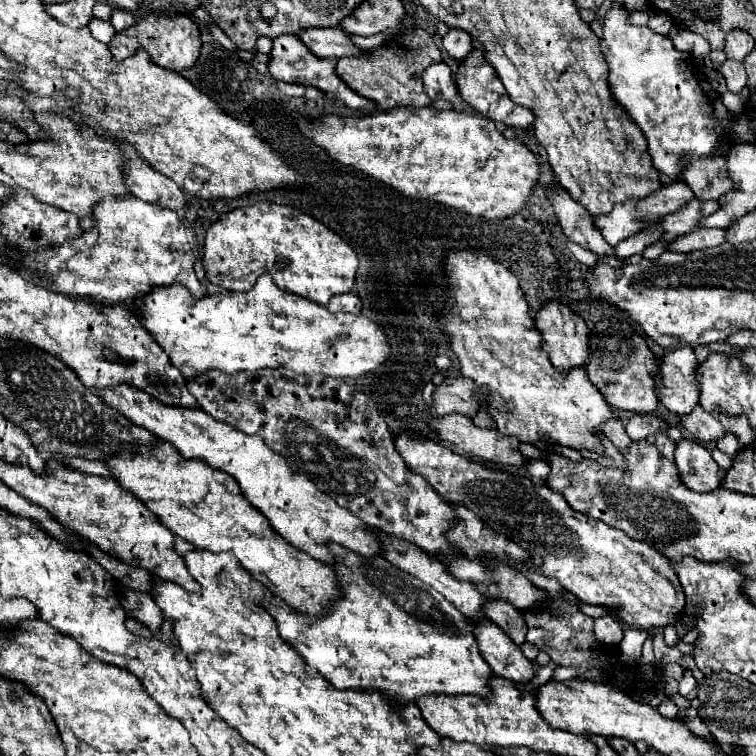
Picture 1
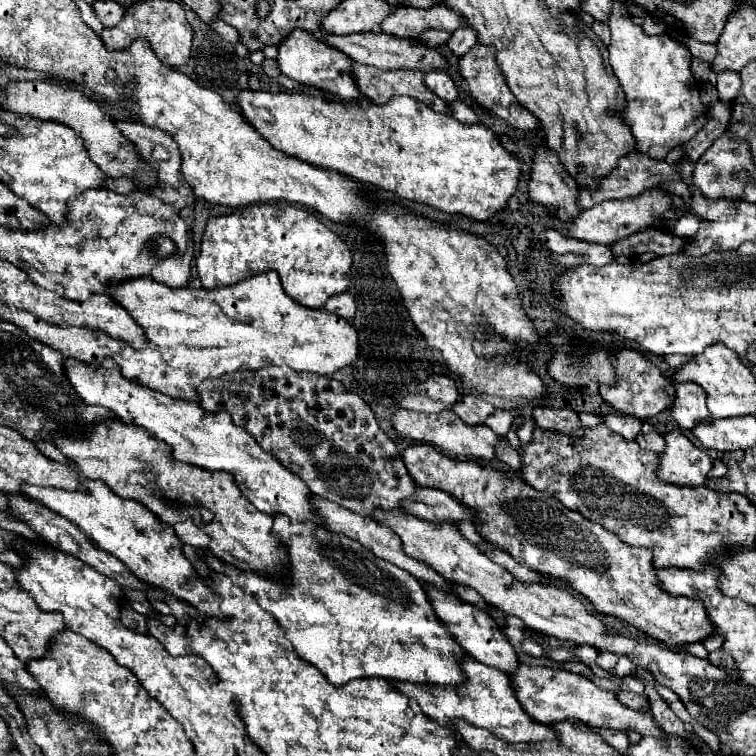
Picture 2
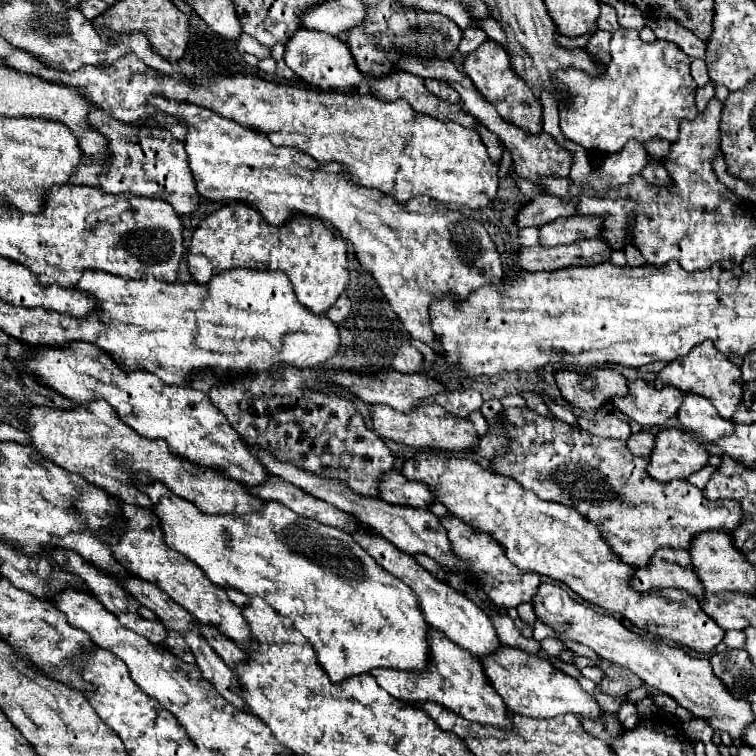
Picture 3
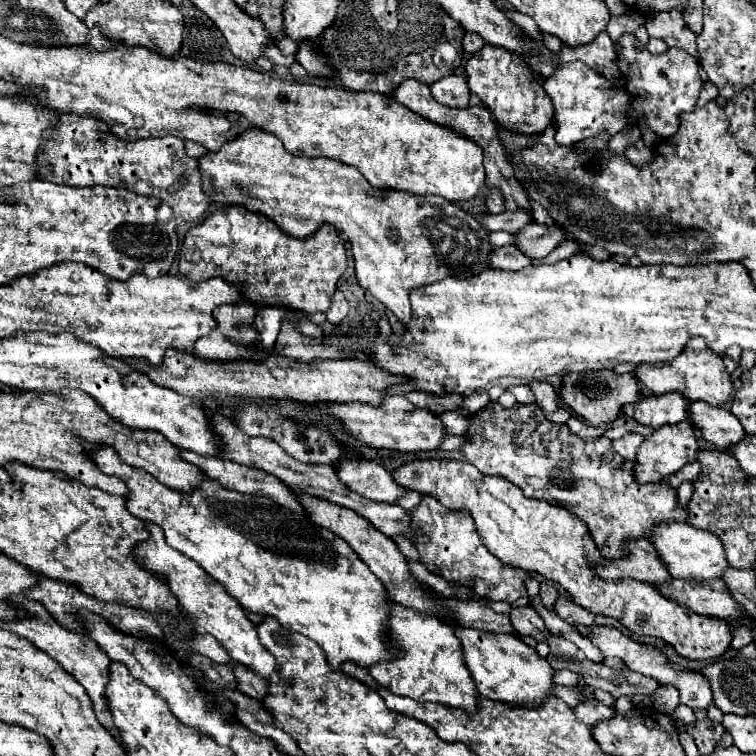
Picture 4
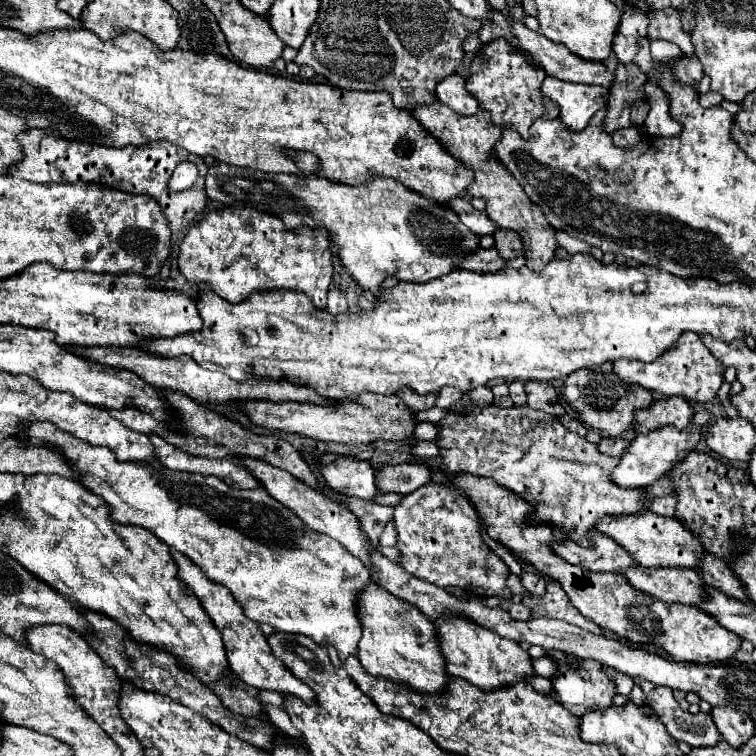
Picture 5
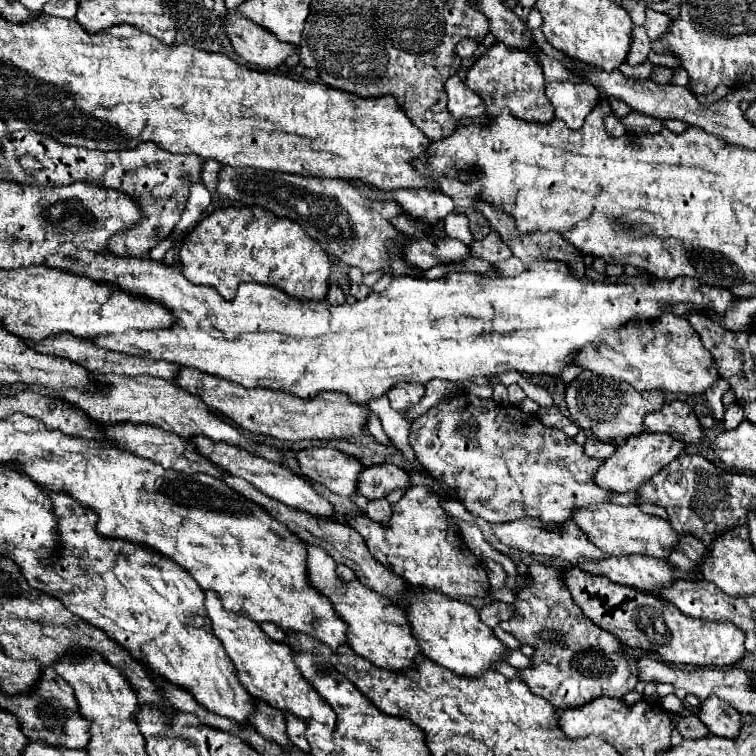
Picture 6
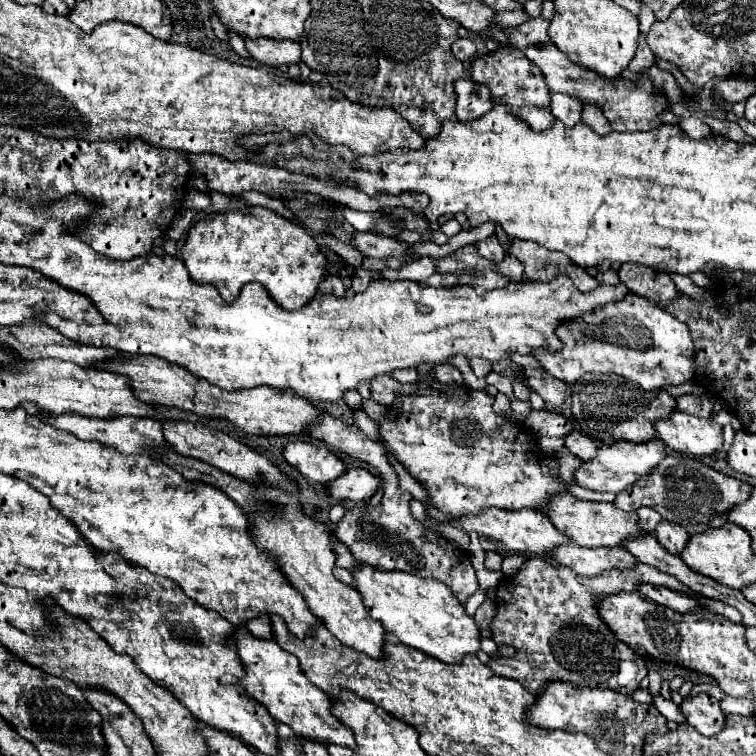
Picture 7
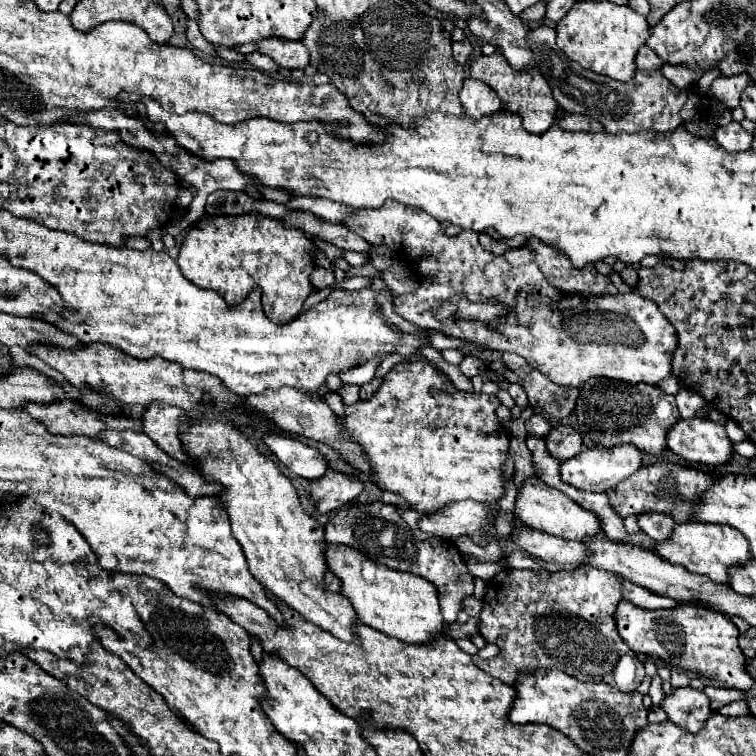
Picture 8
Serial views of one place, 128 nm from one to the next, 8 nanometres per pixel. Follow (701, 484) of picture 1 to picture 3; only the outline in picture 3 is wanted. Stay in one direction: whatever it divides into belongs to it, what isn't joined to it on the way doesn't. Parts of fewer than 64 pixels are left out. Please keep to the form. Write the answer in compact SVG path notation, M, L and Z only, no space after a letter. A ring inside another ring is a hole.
M666 428L660 430L654 438L654 448L650 454L650 466L646 472L658 480L684 480L692 472L698 472L706 460L708 450L694 436L684 432L682 428Z

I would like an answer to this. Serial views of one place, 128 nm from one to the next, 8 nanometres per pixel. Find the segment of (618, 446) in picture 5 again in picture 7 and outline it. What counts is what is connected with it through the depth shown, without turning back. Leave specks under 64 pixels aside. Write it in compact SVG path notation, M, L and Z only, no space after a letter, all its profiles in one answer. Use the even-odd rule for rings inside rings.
M572 430L566 438L564 438L564 446L580 460L590 460L596 450L598 450L598 444L586 436L586 434L580 434L580 430Z

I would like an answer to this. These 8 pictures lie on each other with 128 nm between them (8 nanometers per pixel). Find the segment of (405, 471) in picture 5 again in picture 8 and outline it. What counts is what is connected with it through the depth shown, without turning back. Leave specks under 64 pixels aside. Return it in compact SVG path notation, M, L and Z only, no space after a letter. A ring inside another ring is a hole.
M328 470L322 478L310 484L310 496L316 502L318 512L322 514L340 510L344 504L356 498L362 490L364 486L360 480L334 470Z

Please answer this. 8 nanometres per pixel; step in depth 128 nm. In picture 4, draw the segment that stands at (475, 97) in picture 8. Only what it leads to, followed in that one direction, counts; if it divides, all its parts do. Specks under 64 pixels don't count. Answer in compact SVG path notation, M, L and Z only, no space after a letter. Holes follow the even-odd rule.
M450 74L444 76L440 80L436 80L436 84L430 86L432 96L436 102L450 106L450 108L468 108L470 106L470 90L466 84L466 78Z

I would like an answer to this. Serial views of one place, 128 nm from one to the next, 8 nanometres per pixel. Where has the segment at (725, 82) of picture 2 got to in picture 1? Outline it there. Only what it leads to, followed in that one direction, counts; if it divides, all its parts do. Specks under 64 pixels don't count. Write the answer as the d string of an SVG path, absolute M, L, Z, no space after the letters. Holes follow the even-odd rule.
M726 60L726 62L720 66L718 72L724 76L728 90L732 90L734 94L742 92L742 88L746 86L746 72L744 72L744 64L742 64L742 62Z

